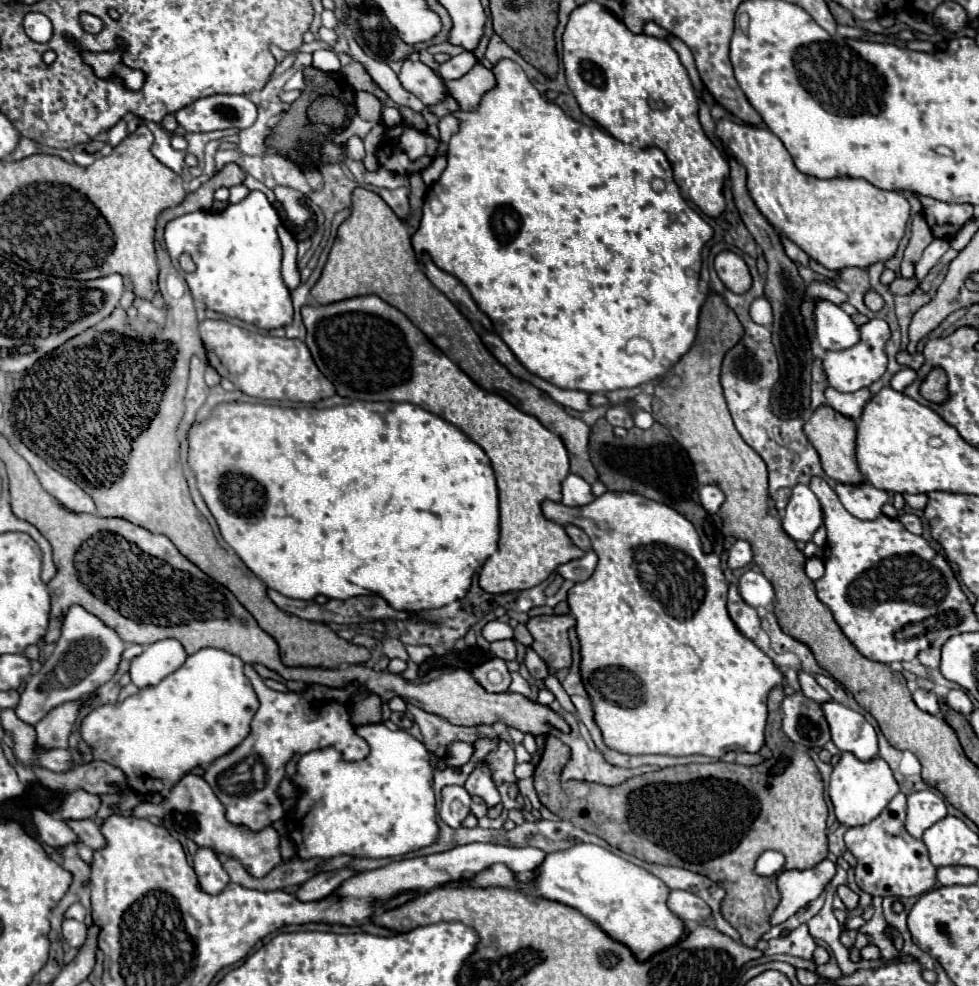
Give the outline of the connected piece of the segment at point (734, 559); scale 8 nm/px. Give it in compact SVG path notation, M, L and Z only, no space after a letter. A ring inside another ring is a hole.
M736 541L728 551L728 567L740 569L752 561L752 547L748 541Z

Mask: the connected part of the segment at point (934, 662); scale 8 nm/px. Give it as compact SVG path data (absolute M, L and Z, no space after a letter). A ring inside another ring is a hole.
M926 649L926 651L920 651L920 653L918 653L918 661L920 661L924 667L936 669L936 667L940 665L940 649Z

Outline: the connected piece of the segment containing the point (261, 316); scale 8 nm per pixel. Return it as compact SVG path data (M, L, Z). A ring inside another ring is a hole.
M252 191L244 201L236 203L236 205L228 205L220 213L196 211L196 213L188 213L188 215L182 215L182 217L170 221L166 225L164 243L166 243L166 249L170 253L172 265L186 279L194 299L202 301L208 309L212 309L216 313L242 319L242 321L252 323L260 329L278 329L278 327L290 325L292 323L292 313L294 313L290 291L284 285L282 275L280 275L282 247L280 247L278 233L276 233L278 225L280 225L280 217L278 217L276 209L268 203L266 195L260 193L260 191ZM182 253L188 253L192 257L192 261L196 265L194 273L186 273L186 271L180 269L178 257Z

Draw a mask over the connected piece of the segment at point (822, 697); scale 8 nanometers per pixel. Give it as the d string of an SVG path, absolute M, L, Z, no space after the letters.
M798 671L798 679L800 679L802 693L804 693L808 699L812 699L812 701L818 701L818 703L828 703L828 701L832 701L830 693L828 693L826 689L822 689L822 687L816 683L816 679L814 679L812 675Z

